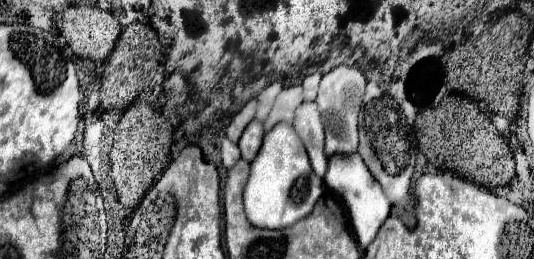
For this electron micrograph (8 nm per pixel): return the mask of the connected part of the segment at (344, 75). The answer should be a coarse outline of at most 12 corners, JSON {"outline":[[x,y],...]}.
{"outline":[[357,67],[323,75],[327,157],[357,153],[367,81]]}

